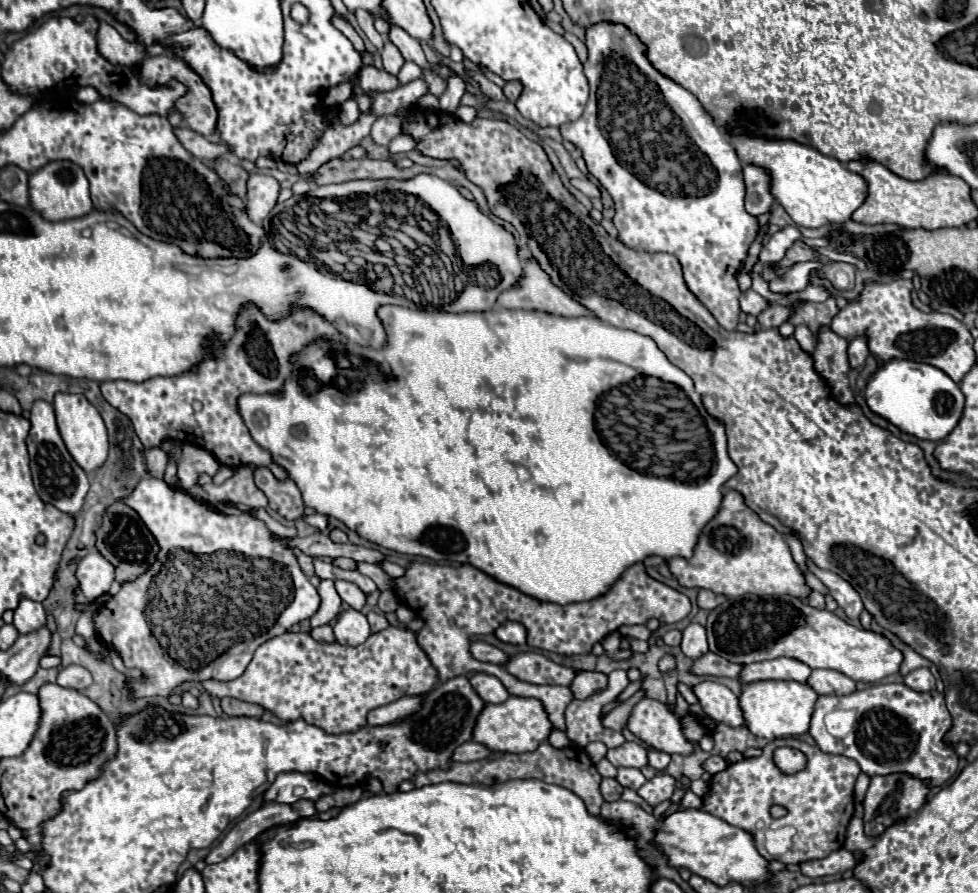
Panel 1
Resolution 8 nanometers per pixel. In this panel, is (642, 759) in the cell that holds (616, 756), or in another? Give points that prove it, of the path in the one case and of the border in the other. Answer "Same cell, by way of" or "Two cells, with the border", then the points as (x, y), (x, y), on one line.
Same cell, by way of (638, 763)

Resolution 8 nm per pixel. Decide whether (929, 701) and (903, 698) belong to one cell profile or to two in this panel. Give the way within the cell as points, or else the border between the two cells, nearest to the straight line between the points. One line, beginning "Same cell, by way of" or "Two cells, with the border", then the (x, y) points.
Same cell, by way of (930, 709), (905, 712)

